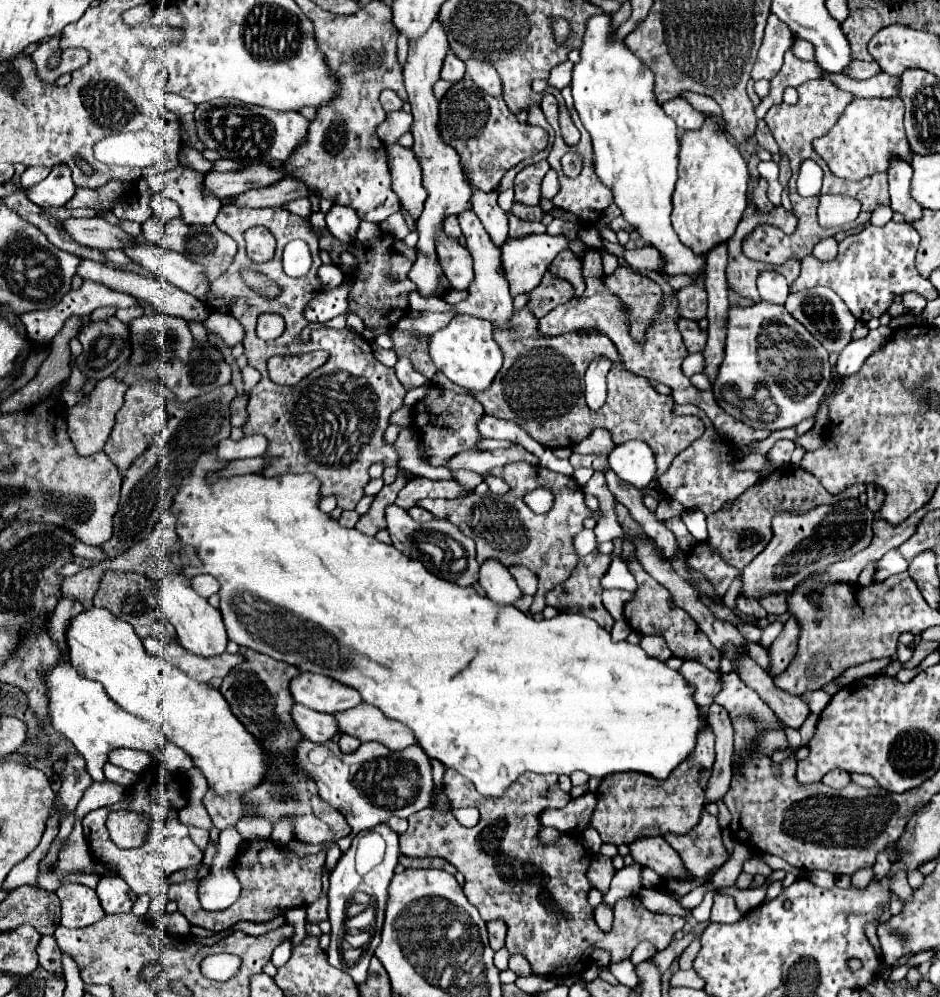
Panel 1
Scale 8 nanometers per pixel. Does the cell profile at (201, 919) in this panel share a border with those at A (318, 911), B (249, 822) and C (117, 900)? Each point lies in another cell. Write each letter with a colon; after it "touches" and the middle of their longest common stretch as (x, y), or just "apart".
A: touches (314, 900)
B: touches (256, 838)
C: apart

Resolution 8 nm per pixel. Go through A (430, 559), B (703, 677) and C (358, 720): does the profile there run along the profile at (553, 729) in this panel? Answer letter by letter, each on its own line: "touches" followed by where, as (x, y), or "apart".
A: touches (427, 569)
B: touches (690, 687)
C: touches (391, 718)

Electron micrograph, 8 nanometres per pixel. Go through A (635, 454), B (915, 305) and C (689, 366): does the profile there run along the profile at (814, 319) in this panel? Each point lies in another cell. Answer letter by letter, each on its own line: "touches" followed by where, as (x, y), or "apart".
A: apart
B: apart
C: apart

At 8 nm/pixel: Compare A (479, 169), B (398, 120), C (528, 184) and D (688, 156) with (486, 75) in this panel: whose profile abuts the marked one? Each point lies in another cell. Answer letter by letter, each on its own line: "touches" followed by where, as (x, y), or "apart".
A: touches (480, 87)
B: apart
C: apart
D: apart

